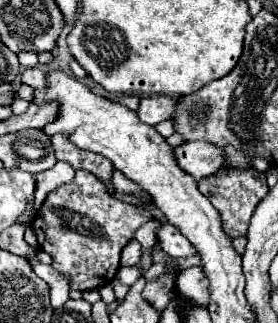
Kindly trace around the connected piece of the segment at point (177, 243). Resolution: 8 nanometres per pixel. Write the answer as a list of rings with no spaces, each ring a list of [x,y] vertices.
[[[162,225],[160,233],[158,233],[158,241],[160,241],[162,251],[168,253],[170,257],[196,255],[190,241],[186,241],[186,237],[182,237],[182,233],[178,233],[178,229],[174,229],[174,225]]]

